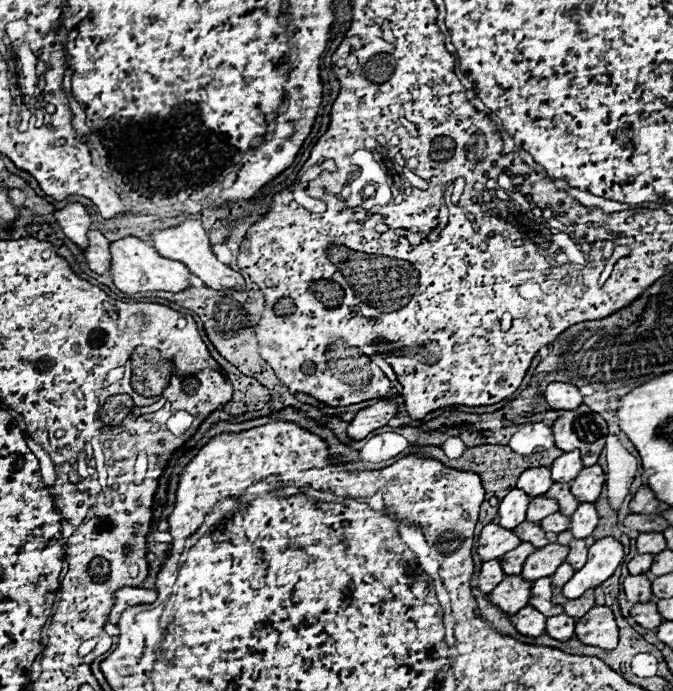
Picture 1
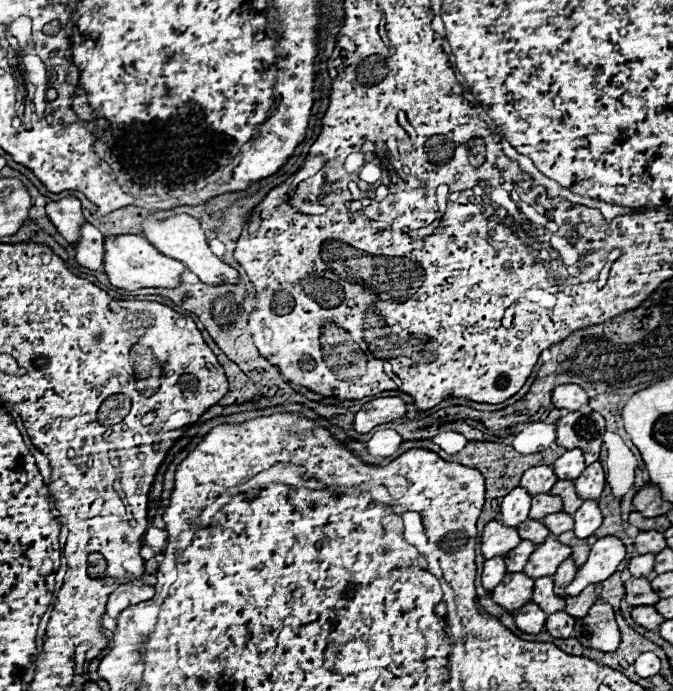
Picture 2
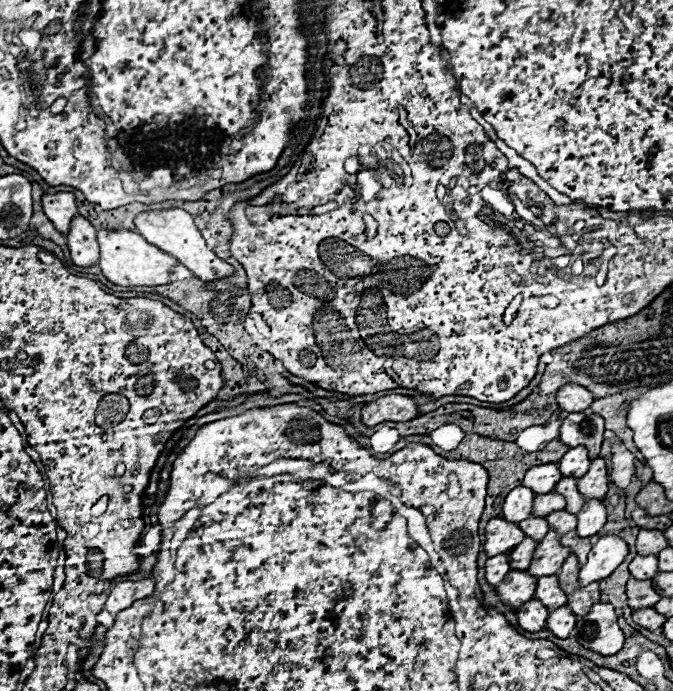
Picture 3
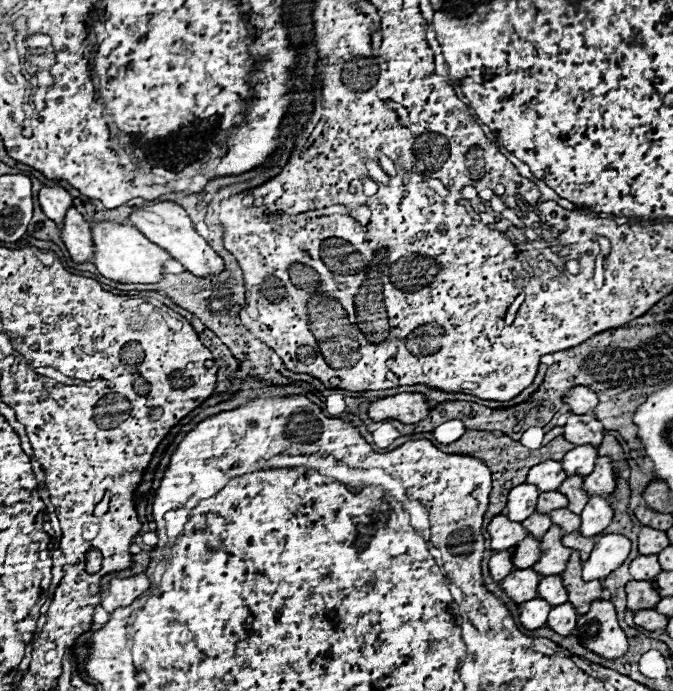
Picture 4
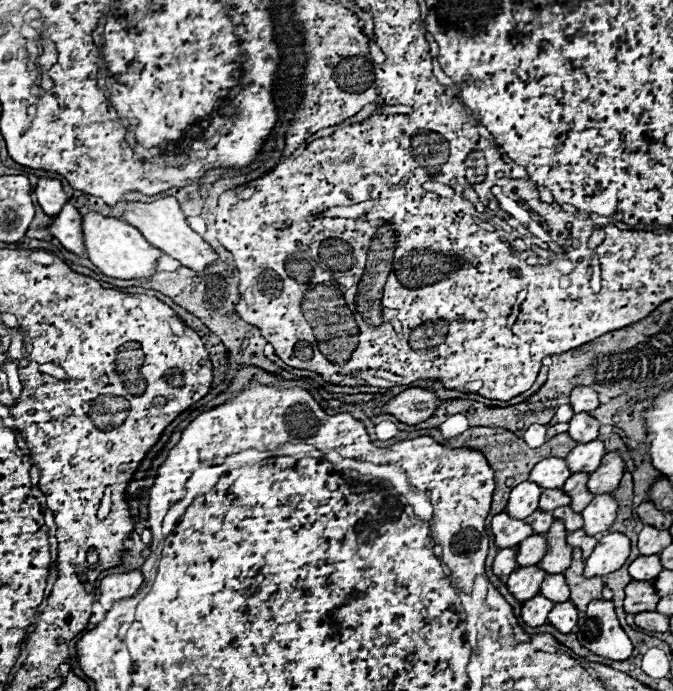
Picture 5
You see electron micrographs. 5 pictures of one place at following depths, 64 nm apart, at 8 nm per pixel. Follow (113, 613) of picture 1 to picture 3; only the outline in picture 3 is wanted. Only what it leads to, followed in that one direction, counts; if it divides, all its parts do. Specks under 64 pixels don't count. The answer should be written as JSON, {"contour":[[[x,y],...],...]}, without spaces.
{"contour":[[[144,578],[144,580],[138,580],[138,582],[132,582],[132,580],[126,580],[126,582],[118,582],[110,594],[108,594],[108,600],[104,604],[104,608],[110,612],[110,614],[118,614],[120,610],[132,606],[136,600],[140,598],[146,598],[154,592],[154,580],[152,578]]]}

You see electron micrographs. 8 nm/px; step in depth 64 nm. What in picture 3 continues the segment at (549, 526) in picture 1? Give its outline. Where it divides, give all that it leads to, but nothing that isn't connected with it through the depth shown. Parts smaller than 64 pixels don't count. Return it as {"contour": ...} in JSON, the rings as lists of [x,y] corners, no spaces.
{"contour":[[[558,510],[558,512],[552,512],[546,516],[550,528],[554,528],[558,534],[568,534],[570,530],[576,530],[576,524],[578,524],[578,518],[576,514],[570,514],[566,510]]]}

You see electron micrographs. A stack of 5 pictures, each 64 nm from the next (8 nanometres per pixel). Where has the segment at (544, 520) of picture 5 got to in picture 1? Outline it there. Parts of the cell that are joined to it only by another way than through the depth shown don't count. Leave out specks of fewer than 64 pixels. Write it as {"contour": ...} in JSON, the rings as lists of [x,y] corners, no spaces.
{"contour":[[[522,522],[520,526],[514,528],[514,534],[522,540],[522,542],[530,542],[536,548],[542,548],[548,544],[548,538],[544,534],[544,530],[540,530],[540,524],[532,524],[532,522]]]}

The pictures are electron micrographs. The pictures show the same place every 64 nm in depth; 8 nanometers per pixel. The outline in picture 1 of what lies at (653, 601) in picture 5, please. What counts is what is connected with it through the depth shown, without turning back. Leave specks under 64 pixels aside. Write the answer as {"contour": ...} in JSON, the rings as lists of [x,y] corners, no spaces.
{"contour":[[[646,574],[642,576],[628,576],[624,580],[624,592],[626,592],[626,598],[634,604],[640,604],[640,602],[652,602],[654,600],[654,594],[652,594],[652,588],[650,588],[650,580]]]}

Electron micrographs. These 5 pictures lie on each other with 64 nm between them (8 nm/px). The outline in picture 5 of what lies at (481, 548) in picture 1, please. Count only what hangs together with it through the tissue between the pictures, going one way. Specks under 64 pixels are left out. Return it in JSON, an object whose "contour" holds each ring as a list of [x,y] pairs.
{"contour":[[[502,512],[492,518],[492,534],[496,546],[502,550],[508,546],[518,546],[524,538],[532,534],[532,526],[528,526],[524,520],[510,518],[506,512]]]}

